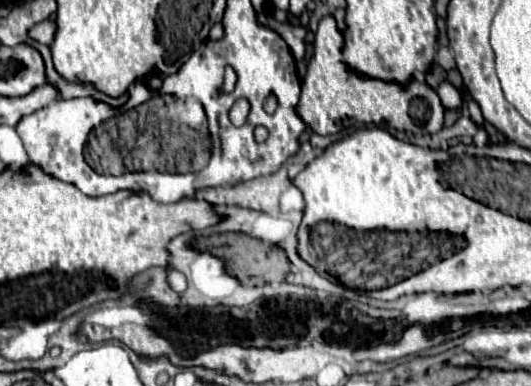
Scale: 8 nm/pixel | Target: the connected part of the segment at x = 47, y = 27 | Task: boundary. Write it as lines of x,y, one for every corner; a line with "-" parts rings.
43,20
39,24
35,24
29,32
29,36
41,44
47,44
51,46
53,44
53,38
55,38
55,32
57,32
57,24
51,22
51,20

